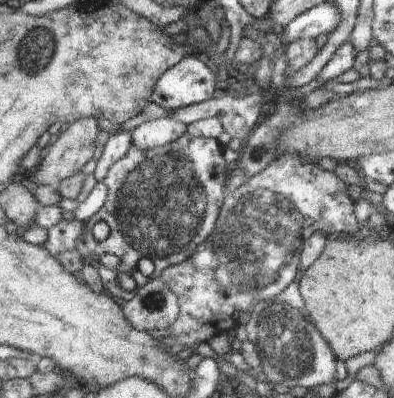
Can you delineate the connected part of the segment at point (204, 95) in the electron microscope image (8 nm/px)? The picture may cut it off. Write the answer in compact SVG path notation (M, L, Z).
M188 54L157 80L151 101L169 111L182 109L211 98L215 83L216 69Z

